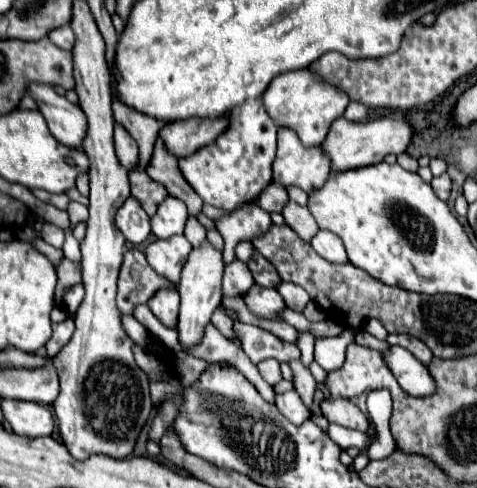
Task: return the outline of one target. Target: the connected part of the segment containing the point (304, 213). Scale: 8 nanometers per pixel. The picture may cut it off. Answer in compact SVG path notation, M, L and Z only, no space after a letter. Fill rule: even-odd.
M288 201L288 205L284 207L282 215L284 215L284 219L286 219L286 225L292 227L302 241L308 241L308 243L310 243L312 237L314 237L314 235L318 233L318 229L320 229L320 227L316 225L312 213L310 213L306 207L300 207L300 205L292 203L292 201Z

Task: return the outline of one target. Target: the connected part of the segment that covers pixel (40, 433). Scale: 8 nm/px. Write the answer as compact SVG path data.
M2 401L4 417L8 419L12 431L20 437L48 437L54 433L56 423L48 407L32 401Z

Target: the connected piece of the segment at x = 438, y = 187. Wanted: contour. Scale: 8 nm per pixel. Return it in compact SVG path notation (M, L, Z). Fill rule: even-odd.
M444 173L444 175L440 175L440 177L434 177L430 185L432 185L434 193L436 193L442 201L448 201L450 189L452 189L452 179L448 177L448 173Z

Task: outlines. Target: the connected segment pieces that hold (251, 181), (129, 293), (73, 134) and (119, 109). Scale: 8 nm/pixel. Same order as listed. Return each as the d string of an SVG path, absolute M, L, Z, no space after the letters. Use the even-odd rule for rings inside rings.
M244 101L228 113L228 127L214 143L180 159L180 171L204 203L234 211L236 207L254 201L270 185L272 161L276 155L276 133L278 127L268 117L262 101Z
M130 249L124 255L124 263L118 275L118 309L124 315L132 315L136 305L144 305L156 291L176 285L164 281L146 261L146 255L138 249Z
M30 83L26 87L26 95L38 103L48 129L60 143L68 147L82 145L86 135L86 115L78 105L70 103L66 97L58 95L50 85L44 83Z
M112 93L112 111L114 111L114 121L120 123L138 143L140 161L138 161L136 169L138 171L146 169L148 161L152 159L152 149L154 149L154 143L158 139L160 123L156 119L152 119L152 117L144 117L142 113L136 113L134 109L126 107L124 103L120 103L116 99L114 93Z

